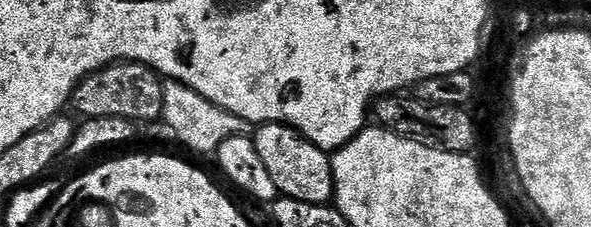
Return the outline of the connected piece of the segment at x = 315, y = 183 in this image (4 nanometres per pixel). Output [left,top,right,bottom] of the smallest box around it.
[252,122,334,206]

